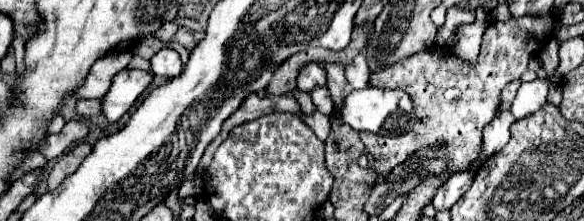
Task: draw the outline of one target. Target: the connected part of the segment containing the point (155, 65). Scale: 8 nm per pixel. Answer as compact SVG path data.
M160 49L152 59L152 73L158 77L176 77L182 71L180 55L174 49Z

